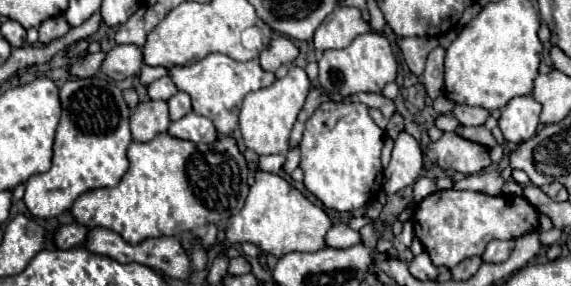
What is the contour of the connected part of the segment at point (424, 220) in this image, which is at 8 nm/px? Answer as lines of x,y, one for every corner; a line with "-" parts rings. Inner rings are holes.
450,188
450,190
438,190
438,192
430,194
428,198
424,198
420,204
416,204
412,224
414,224
414,234
420,238
432,264
452,268
470,256
480,256
484,252
484,246
494,238
496,240
512,240
512,238
524,236
528,232
536,232
540,228
538,216
540,216
540,212
524,196
490,196
484,192

